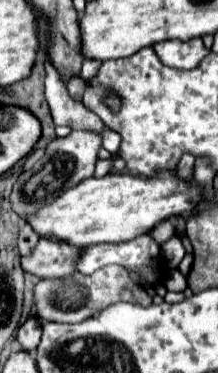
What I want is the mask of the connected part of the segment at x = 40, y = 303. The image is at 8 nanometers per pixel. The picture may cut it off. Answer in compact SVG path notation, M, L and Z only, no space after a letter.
M108 265L106 269L98 269L92 275L82 275L74 271L62 279L40 279L34 285L34 309L30 315L40 321L78 323L118 301L128 301L142 307L152 305L152 297L130 279L126 269L118 265Z

